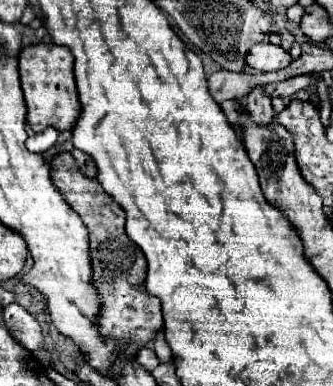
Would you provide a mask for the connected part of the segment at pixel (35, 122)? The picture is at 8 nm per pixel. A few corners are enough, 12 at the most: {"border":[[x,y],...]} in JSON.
{"border":[[57,44],[19,54],[27,122],[73,130],[81,114],[73,54]]}

